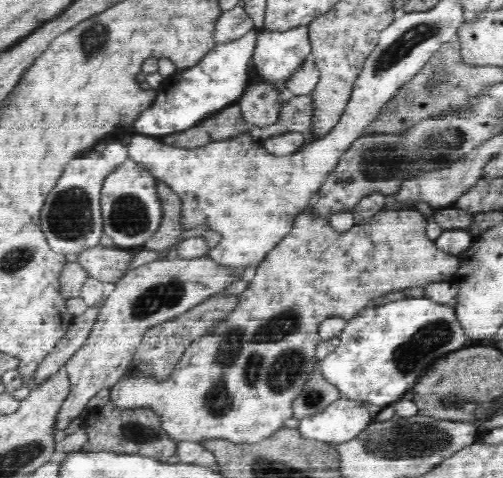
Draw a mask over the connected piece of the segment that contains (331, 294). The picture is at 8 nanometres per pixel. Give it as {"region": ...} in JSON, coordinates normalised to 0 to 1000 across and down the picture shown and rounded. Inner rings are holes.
{"region":[[[797,439],[797,444],[765,444],[755,441],[748,452],[742,452],[734,462],[726,462],[716,473],[704,473],[690,481],[686,490],[670,490],[656,473],[656,452],[618,452],[618,444],[594,444],[588,460],[581,469],[579,485],[571,494],[563,494],[555,510],[547,515],[531,531],[531,538],[509,559],[507,577],[501,579],[491,603],[473,617],[469,642],[461,646],[459,657],[439,674],[431,674],[412,699],[392,707],[368,732],[348,770],[342,772],[340,787],[330,793],[312,793],[300,780],[288,776],[250,778],[245,789],[237,793],[233,803],[219,812],[219,845],[229,854],[284,854],[296,851],[320,881],[324,900],[334,908],[340,921],[352,925],[392,925],[400,929],[412,914],[449,914],[459,923],[519,923],[527,914],[539,912],[551,897],[567,893],[567,883],[575,874],[583,874],[583,856],[579,845],[583,837],[598,824],[600,812],[618,791],[626,766],[632,762],[628,747],[630,724],[634,724],[636,703],[632,699],[634,682],[642,669],[650,665],[678,665],[686,672],[710,661],[716,653],[714,644],[730,644],[736,632],[753,619],[777,615],[777,611],[793,611],[805,603],[819,598],[849,598],[861,590],[891,590],[899,582],[899,573],[907,569],[913,546],[911,540],[885,527],[875,525],[865,506],[857,502],[849,487],[845,487],[853,460],[847,452],[829,444],[829,439]]]}

